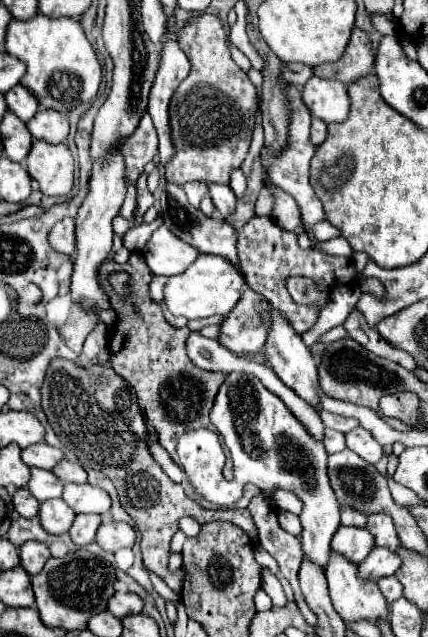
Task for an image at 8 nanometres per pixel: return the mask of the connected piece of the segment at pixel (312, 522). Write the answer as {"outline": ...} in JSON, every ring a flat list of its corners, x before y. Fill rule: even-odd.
{"outline":[[227,375,213,403,211,423,223,433,223,441,231,451,235,465,233,481,253,483,261,491,287,489,305,503,301,513,303,551,311,563,325,569,331,555,329,543,339,527,339,503,329,485,325,447,317,443,299,419,291,415,287,405,253,375]]}

